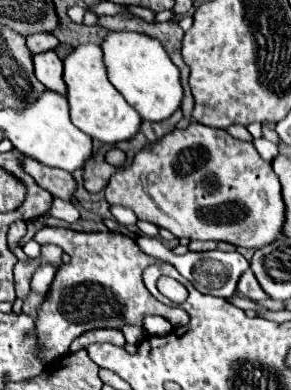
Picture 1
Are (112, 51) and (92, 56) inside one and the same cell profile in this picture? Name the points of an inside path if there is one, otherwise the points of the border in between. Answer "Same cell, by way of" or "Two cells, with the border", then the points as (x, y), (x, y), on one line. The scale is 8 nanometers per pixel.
Two cells, with the border (100, 45), (109, 82), (115, 86), (119, 94), (142, 116), (142, 120)

